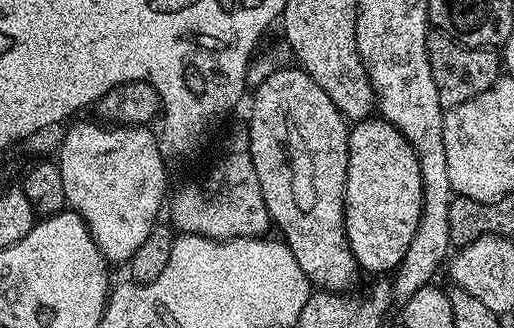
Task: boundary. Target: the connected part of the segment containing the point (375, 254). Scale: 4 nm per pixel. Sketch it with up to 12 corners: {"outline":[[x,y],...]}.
{"outline":[[381,118],[348,138],[346,237],[397,269],[422,213],[420,162]]}

